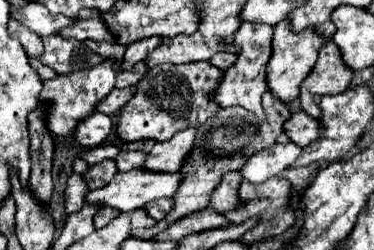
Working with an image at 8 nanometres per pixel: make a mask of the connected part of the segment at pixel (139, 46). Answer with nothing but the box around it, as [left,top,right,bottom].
[121,37,163,71]

